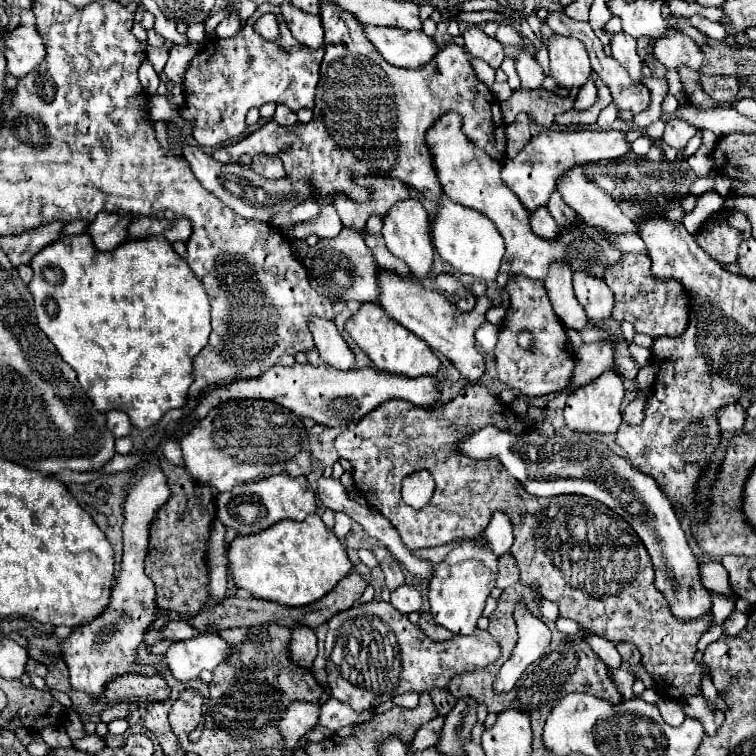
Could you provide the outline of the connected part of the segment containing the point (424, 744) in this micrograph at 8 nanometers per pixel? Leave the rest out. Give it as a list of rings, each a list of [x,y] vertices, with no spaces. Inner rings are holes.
[[[436,717],[432,721],[428,721],[426,725],[422,725],[416,733],[416,737],[412,739],[412,747],[410,747],[410,753],[416,753],[416,751],[424,751],[428,749],[430,745],[434,745],[438,741],[438,735],[440,735],[440,729],[442,729],[442,723],[444,723],[444,717]]]

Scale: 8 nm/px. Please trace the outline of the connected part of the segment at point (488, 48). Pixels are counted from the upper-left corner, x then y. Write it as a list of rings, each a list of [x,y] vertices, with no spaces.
[[[472,25],[462,33],[464,41],[466,41],[466,51],[472,57],[484,59],[486,63],[490,63],[494,69],[500,67],[502,59],[504,59],[504,47],[500,41],[496,41],[494,37],[488,37],[482,27]]]

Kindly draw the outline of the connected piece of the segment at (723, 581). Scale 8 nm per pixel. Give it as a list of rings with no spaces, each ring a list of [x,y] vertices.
[[[720,563],[700,565],[700,579],[702,579],[702,585],[708,591],[714,591],[714,593],[720,593],[720,595],[730,595],[732,593],[730,585],[728,585],[726,569]]]

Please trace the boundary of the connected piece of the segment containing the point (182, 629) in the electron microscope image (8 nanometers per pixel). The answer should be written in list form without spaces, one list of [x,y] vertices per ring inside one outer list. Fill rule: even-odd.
[[[176,619],[168,627],[164,627],[164,637],[176,639],[176,641],[192,639],[192,637],[198,637],[198,635],[206,635],[206,633],[200,633],[198,629],[192,629],[192,625],[188,625],[188,619]]]

